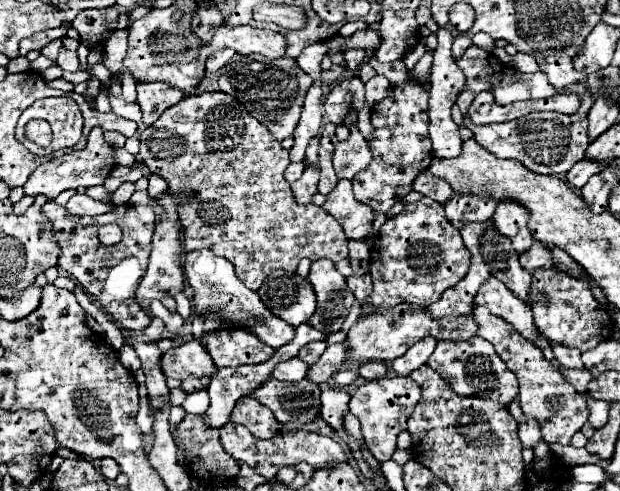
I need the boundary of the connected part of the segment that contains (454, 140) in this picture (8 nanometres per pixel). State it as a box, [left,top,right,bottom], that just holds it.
[428,29,466,159]

